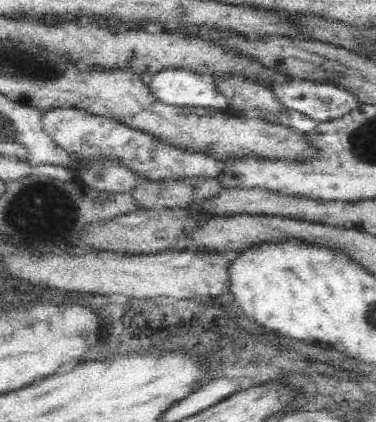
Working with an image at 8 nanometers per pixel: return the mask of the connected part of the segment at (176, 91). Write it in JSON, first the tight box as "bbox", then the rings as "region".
{"bbox":[147,68,229,110],"region":[[[169,68],[152,75],[147,86],[151,94],[165,105],[216,110],[229,108],[229,101],[211,79],[211,76],[195,75],[192,71]]]}

